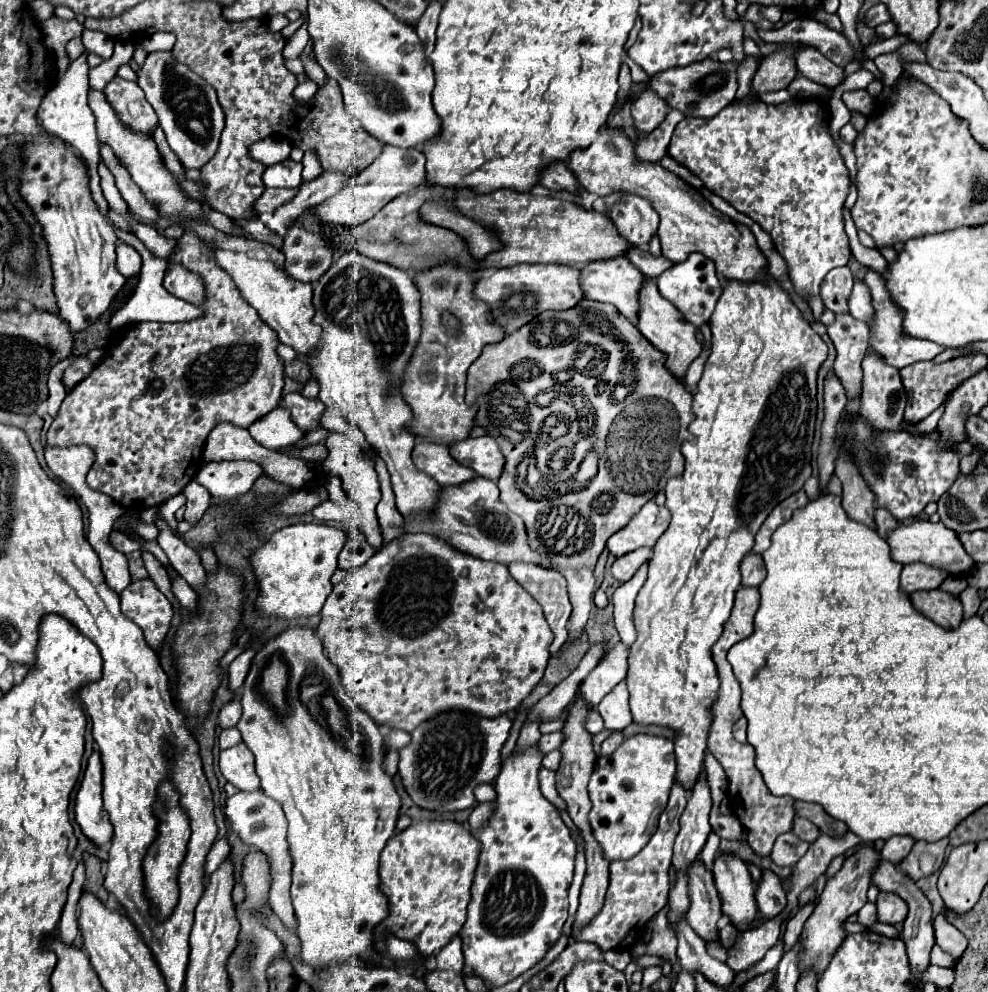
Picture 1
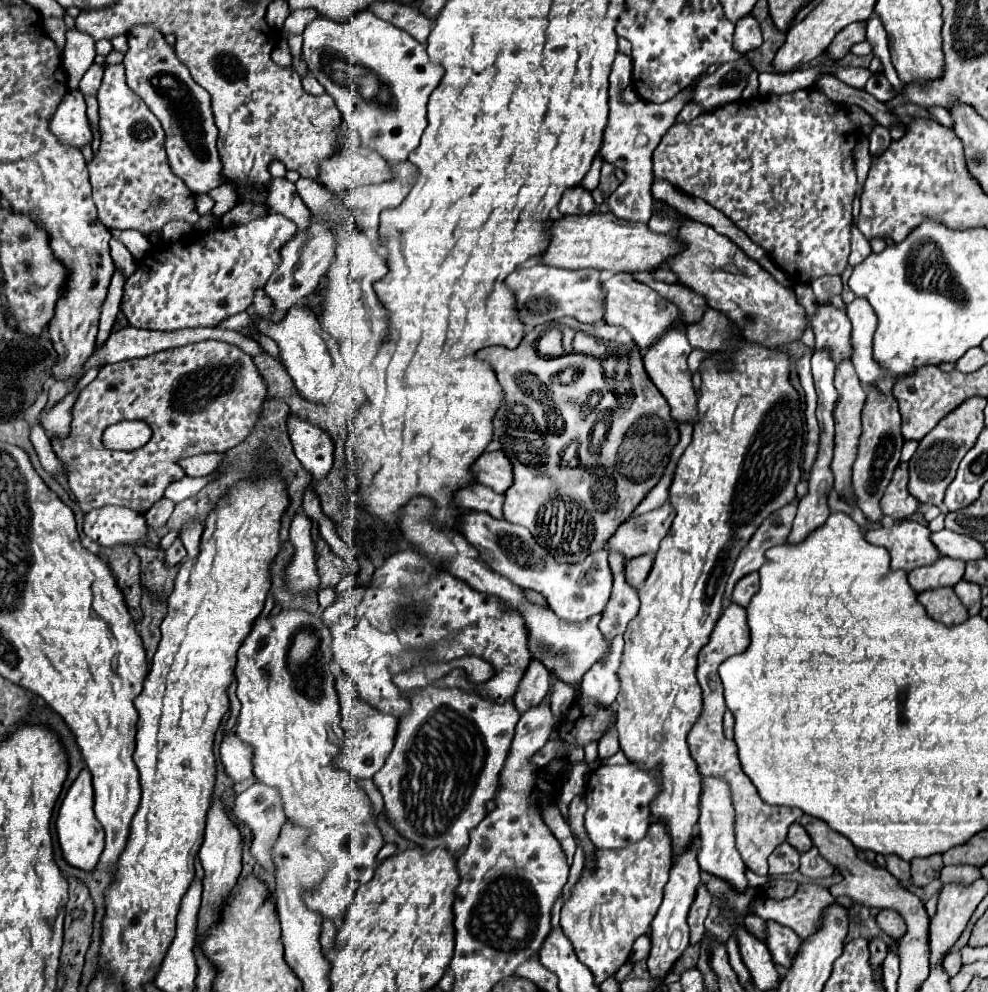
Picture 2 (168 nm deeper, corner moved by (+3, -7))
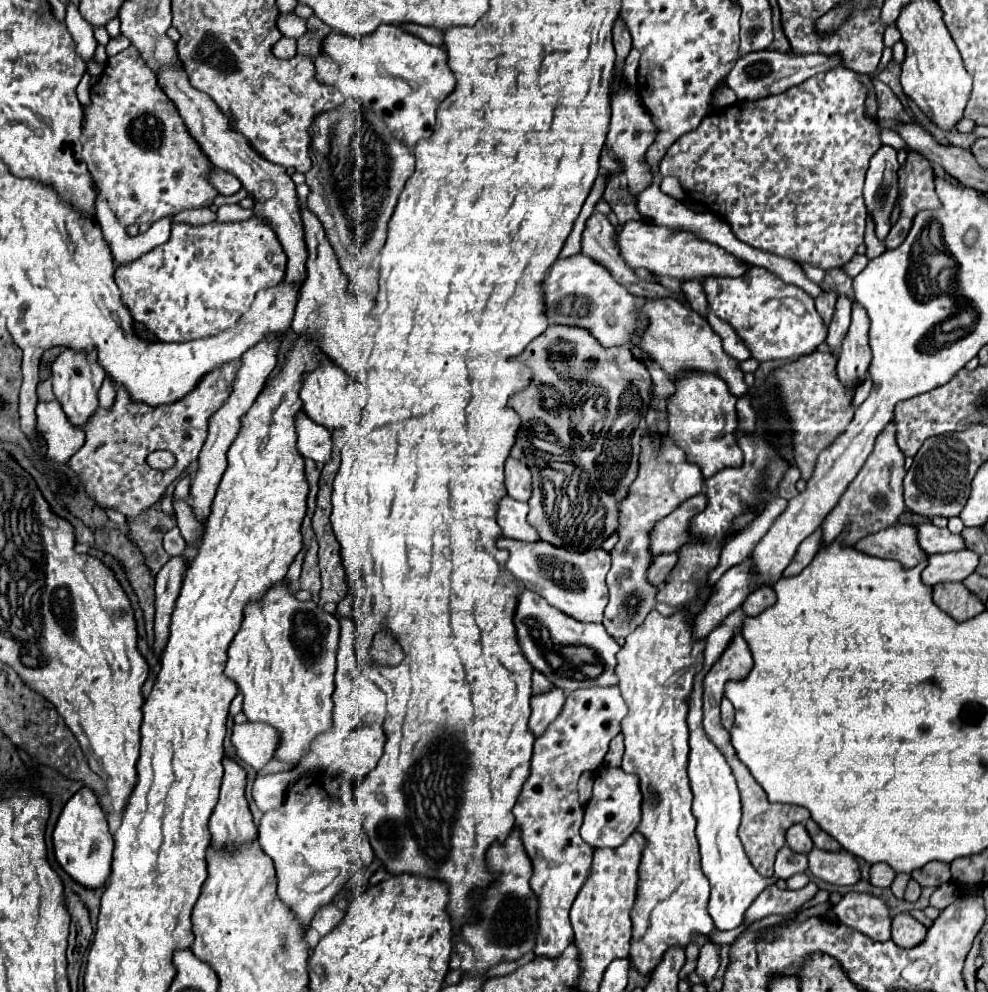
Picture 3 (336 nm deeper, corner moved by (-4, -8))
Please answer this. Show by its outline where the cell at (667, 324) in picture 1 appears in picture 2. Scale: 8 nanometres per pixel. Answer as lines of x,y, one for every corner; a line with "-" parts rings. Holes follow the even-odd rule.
669,326
669,330
665,330
665,334
661,334
661,338
657,338
657,342
647,352
643,352
645,370
647,370
649,378
653,380
653,384
661,390
661,394
669,402
671,416
675,418
675,422
697,420
697,394
693,390
691,374
687,368
689,352
691,352
691,344
687,340
687,332
685,330
673,330
673,326

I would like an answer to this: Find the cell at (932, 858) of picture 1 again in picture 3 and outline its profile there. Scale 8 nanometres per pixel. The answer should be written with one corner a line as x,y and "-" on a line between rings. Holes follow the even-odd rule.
932,861
916,871
912,871
910,875
920,887
940,887
942,883
950,881
950,865
948,863
940,863
940,861

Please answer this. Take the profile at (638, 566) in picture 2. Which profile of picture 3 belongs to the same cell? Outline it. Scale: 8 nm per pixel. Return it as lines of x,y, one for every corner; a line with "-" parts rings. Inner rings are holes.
668,553
668,555
658,555
650,569
648,569
648,579
654,583
654,585
660,585
660,583
666,583
672,567
676,567
678,563
678,553

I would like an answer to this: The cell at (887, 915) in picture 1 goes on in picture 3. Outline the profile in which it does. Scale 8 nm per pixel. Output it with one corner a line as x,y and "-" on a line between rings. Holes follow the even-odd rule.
900,913
892,919
892,941
904,949
916,947
924,941
928,931
922,923
918,923
910,913

